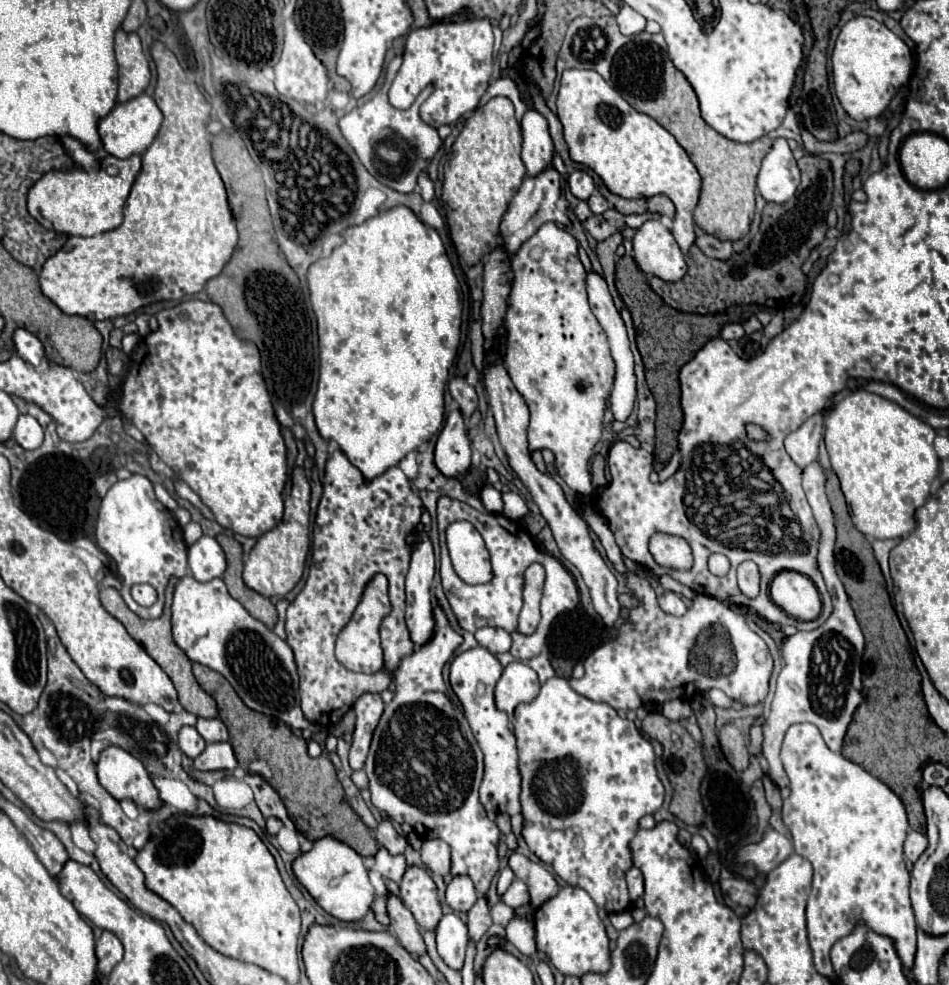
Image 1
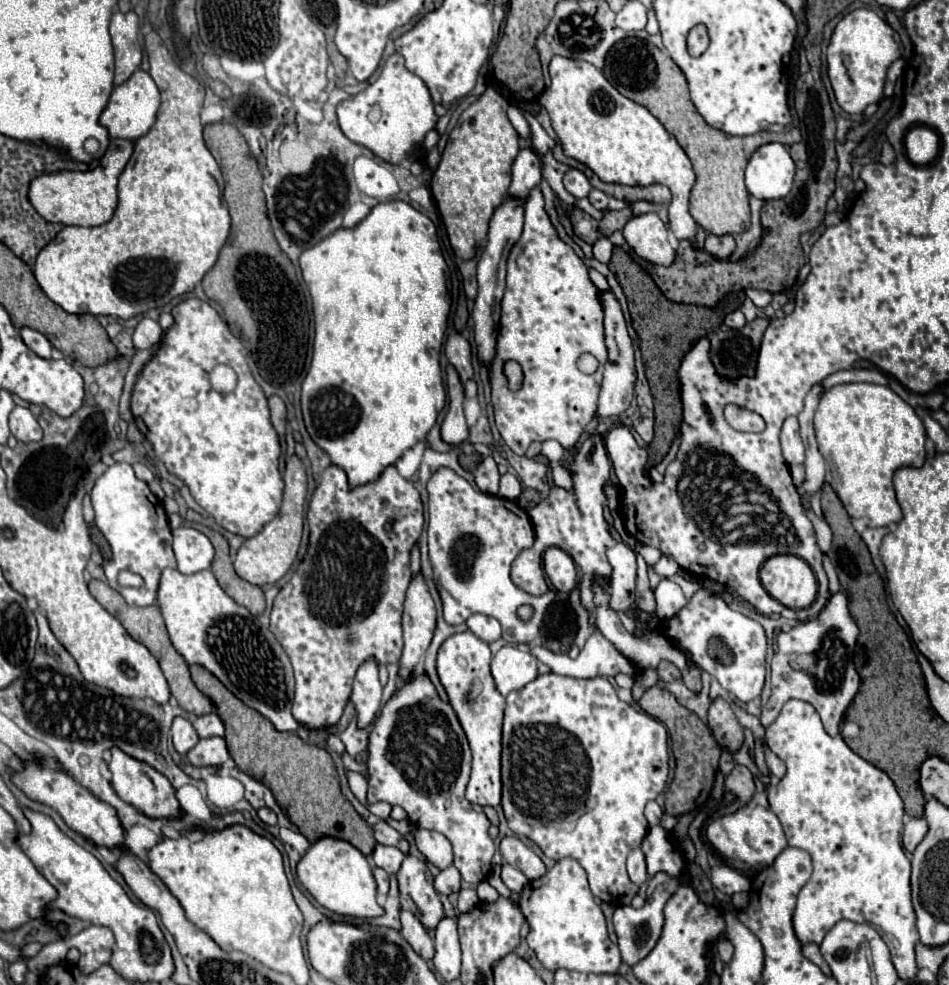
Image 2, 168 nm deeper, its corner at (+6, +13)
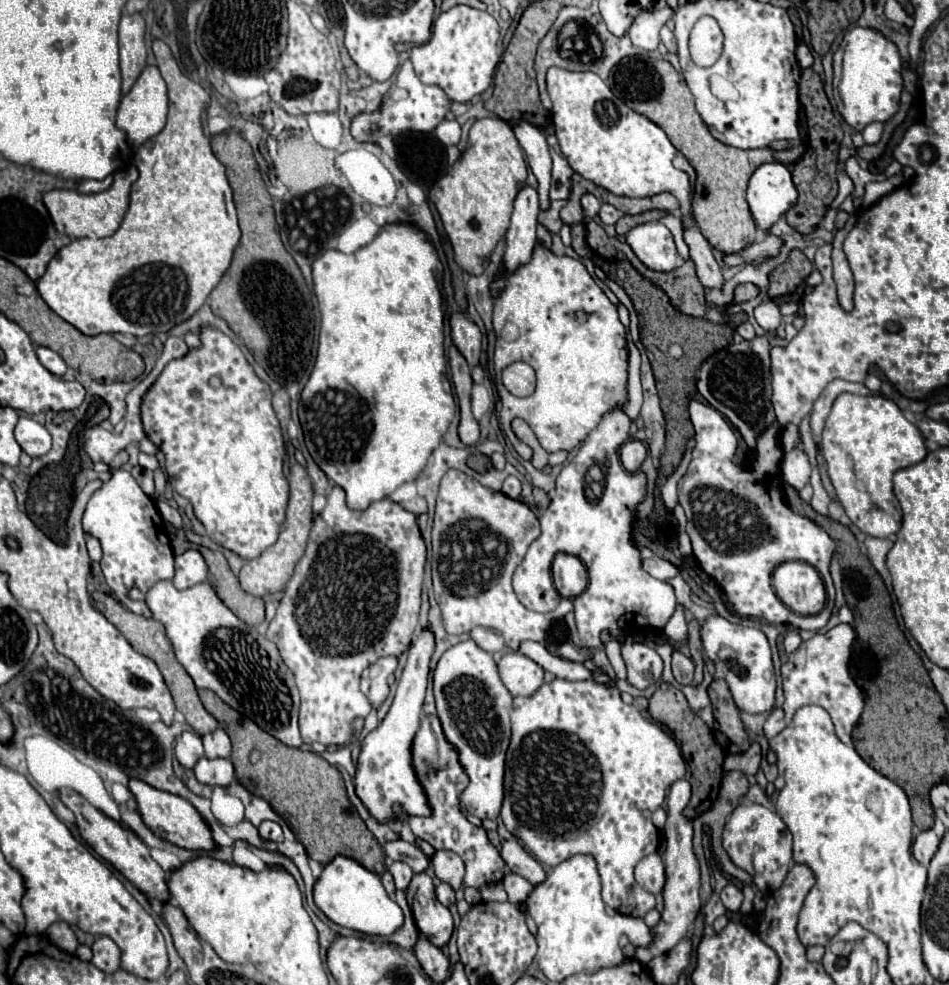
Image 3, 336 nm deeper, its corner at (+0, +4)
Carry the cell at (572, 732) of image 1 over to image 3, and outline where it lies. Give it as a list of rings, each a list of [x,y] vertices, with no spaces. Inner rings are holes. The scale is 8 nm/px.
[[[555,678],[549,684],[543,684],[537,694],[533,696],[517,696],[513,698],[513,710],[511,710],[511,728],[513,728],[513,736],[511,736],[511,744],[507,750],[507,762],[505,762],[505,802],[503,802],[503,810],[501,810],[501,818],[507,826],[507,830],[519,838],[533,854],[539,862],[549,864],[549,866],[557,866],[561,862],[565,862],[567,858],[575,856],[575,854],[591,854],[597,862],[597,870],[601,876],[601,896],[603,902],[621,912],[621,914],[629,914],[629,916],[645,916],[645,912],[655,908],[655,896],[647,894],[641,886],[637,886],[635,878],[633,878],[633,868],[635,864],[645,858],[647,854],[653,854],[659,846],[659,830],[653,826],[651,822],[651,814],[663,804],[665,794],[669,790],[669,786],[685,776],[685,760],[681,756],[681,750],[677,746],[677,742],[657,724],[651,720],[645,720],[641,716],[641,712],[631,706],[625,704],[621,700],[621,692],[617,690],[617,686],[605,686],[599,684],[595,680],[585,680],[585,682],[569,682],[569,680],[559,680]]]

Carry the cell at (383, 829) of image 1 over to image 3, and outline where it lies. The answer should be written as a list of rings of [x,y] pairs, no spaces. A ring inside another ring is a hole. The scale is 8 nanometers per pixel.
[[[393,840],[383,846],[385,856],[391,860],[401,860],[413,868],[413,872],[425,872],[429,866],[429,860],[425,860],[425,854],[421,852],[419,846],[409,844],[405,840]]]

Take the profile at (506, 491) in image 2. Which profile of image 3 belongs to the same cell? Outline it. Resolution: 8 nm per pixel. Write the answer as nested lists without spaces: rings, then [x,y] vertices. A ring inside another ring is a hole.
[[[509,476],[503,486],[501,486],[501,492],[513,500],[519,500],[521,498],[521,482],[515,478],[515,476]]]

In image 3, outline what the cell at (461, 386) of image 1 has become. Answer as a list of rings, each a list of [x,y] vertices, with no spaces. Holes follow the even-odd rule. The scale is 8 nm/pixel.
[[[455,314],[451,316],[451,338],[455,348],[467,360],[467,364],[475,368],[479,364],[479,354],[481,354],[479,328],[471,320],[467,320],[465,314]]]

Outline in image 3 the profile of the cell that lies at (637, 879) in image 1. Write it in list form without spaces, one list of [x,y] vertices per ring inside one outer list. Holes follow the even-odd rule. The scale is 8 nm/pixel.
[[[657,852],[645,856],[635,866],[635,880],[643,890],[647,890],[651,894],[659,894],[663,890],[665,866],[663,866],[663,860],[661,860],[661,856]]]

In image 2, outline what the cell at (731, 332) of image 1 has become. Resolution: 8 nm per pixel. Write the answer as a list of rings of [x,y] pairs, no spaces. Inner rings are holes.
[[[737,309],[737,311],[733,311],[733,313],[729,313],[729,315],[725,315],[725,321],[723,321],[727,327],[731,327],[731,329],[741,329],[743,325],[745,325],[745,315]]]

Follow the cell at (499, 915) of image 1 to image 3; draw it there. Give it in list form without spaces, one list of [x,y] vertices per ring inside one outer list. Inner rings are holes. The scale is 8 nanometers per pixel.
[[[501,882],[483,886],[481,888],[481,896],[483,896],[485,902],[505,902],[507,900],[507,892],[503,890],[503,884]]]

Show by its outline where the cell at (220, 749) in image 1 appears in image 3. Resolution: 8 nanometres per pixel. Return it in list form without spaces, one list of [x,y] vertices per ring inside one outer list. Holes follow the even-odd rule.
[[[201,758],[193,768],[197,780],[209,786],[229,786],[235,778],[235,770],[231,760],[227,758]]]

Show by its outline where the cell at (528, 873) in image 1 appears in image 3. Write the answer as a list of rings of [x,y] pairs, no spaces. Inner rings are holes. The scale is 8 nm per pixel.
[[[505,840],[503,848],[501,848],[501,856],[503,856],[505,864],[511,868],[511,872],[523,876],[533,886],[545,882],[547,876],[545,876],[543,866],[533,856],[529,856],[517,840]]]

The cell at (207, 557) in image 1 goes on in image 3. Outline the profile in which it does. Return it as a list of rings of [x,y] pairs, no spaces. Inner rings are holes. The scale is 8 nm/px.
[[[187,550],[175,558],[175,578],[173,584],[179,590],[191,588],[199,582],[205,582],[209,574],[207,562],[199,550]]]

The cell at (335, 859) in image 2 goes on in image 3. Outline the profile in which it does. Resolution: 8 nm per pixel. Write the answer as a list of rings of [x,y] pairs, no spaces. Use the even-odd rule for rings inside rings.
[[[335,856],[329,864],[323,866],[323,872],[313,886],[313,898],[317,908],[329,920],[363,934],[389,936],[403,924],[403,912],[397,902],[387,896],[379,876],[347,856]]]

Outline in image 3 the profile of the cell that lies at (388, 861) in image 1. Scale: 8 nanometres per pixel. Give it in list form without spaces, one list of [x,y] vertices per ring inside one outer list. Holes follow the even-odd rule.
[[[393,862],[387,870],[393,874],[395,886],[405,892],[407,886],[409,886],[409,882],[411,882],[411,878],[413,878],[413,870],[405,862]]]

